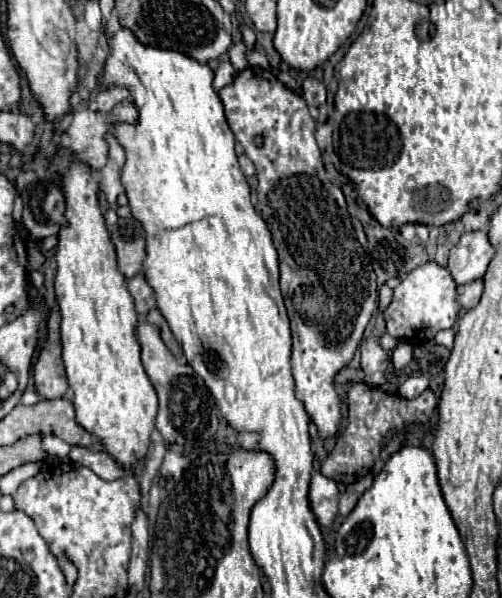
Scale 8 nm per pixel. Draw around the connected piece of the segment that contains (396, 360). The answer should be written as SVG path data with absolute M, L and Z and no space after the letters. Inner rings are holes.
M400 342L391 356L391 362L396 370L403 369L412 359L413 347L405 342Z

